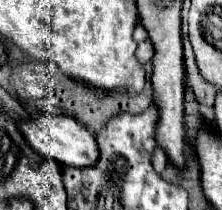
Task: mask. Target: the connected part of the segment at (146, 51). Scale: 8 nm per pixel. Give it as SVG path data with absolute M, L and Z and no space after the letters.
M137 24L137 28L135 28L135 40L137 40L135 56L137 56L137 60L141 64L147 64L153 58L153 46L151 46L151 42L149 42L149 38L147 38L147 34L145 34L141 24Z

